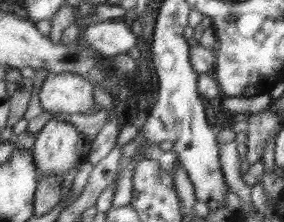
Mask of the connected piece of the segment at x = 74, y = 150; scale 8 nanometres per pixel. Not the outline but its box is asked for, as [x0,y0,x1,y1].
[32,117,89,182]

